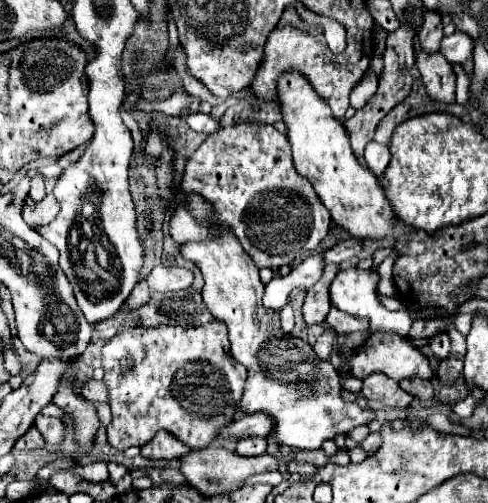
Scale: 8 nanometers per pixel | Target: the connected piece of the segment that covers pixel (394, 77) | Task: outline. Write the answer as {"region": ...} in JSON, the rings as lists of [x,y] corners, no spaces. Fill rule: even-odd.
{"region":[[[404,21],[396,31],[388,33],[386,37],[386,51],[384,51],[384,69],[382,69],[382,75],[380,75],[380,85],[378,85],[378,91],[374,93],[374,97],[370,97],[370,101],[366,103],[366,107],[362,109],[356,109],[354,117],[352,119],[346,119],[344,121],[344,127],[350,135],[350,141],[352,141],[352,149],[356,155],[362,155],[364,153],[364,145],[368,141],[374,139],[374,131],[378,127],[378,123],[384,119],[384,115],[396,107],[398,103],[402,103],[408,95],[410,95],[410,89],[412,89],[412,67],[416,63],[416,55],[414,55],[414,27],[410,21]]]}

